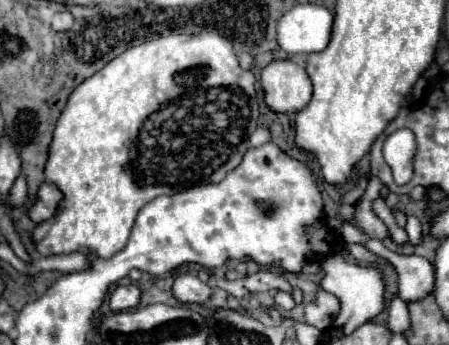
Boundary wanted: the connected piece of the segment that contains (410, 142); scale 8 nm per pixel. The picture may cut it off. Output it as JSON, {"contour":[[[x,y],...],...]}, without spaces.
{"contour":[[[398,129],[384,141],[384,151],[398,151],[398,177],[404,177],[404,183],[412,179],[412,157],[416,155],[416,137],[410,129]]]}

